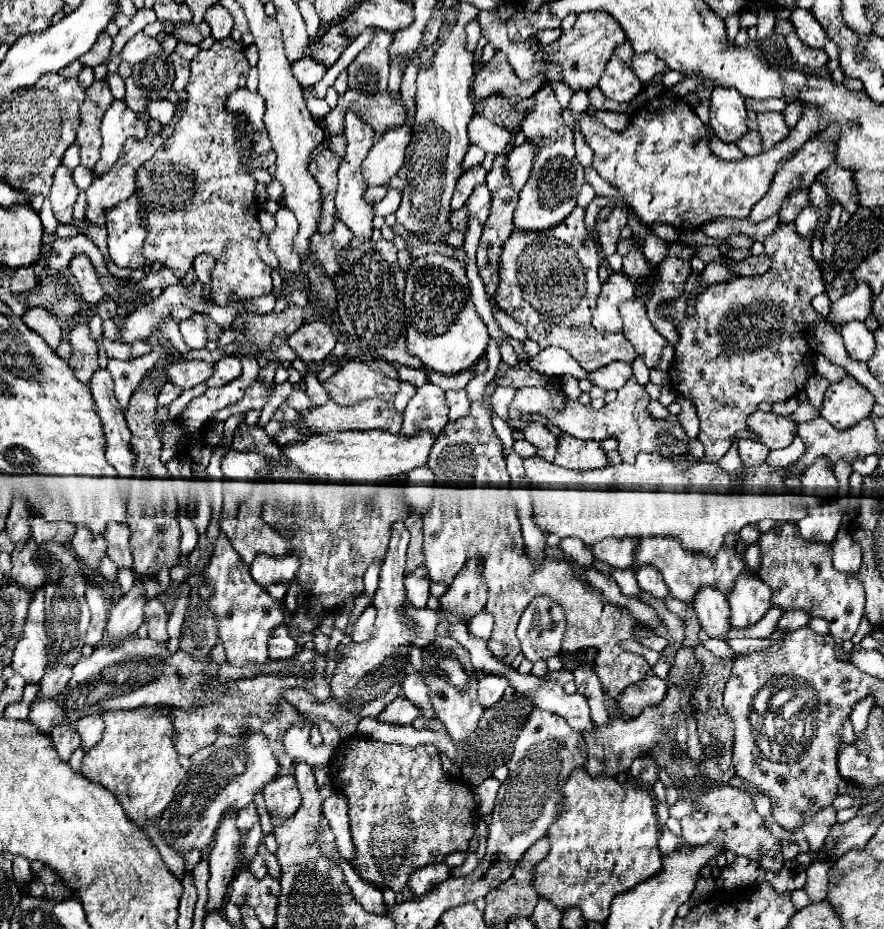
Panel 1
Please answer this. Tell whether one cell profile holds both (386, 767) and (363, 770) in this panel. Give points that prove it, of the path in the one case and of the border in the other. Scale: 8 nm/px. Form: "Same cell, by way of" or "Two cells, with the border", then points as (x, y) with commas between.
Same cell, by way of (375, 772)

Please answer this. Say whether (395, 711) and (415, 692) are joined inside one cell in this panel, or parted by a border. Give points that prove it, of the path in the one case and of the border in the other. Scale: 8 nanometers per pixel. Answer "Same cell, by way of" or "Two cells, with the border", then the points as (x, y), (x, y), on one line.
Two cells, with the border (402, 695), (405, 696), (408, 700), (410, 700), (412, 704), (415, 704), (415, 707), (418, 707), (419, 711), (422, 711), (423, 718)

